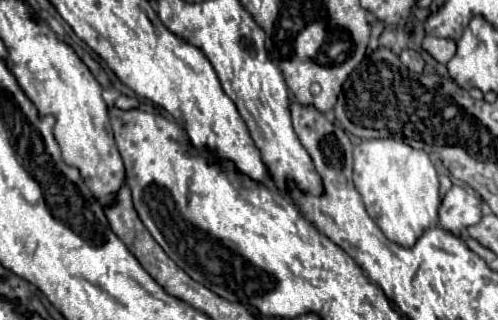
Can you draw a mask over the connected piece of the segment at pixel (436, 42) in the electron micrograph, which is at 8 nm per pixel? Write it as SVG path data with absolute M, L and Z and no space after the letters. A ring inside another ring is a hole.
M426 36L422 42L424 50L430 52L438 62L446 64L454 54L456 54L456 42L450 38L436 38L436 36Z

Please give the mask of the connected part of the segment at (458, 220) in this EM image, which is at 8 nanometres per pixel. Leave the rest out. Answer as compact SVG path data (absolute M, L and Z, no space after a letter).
M452 186L440 204L440 226L452 234L462 234L482 218L482 200L462 186Z

